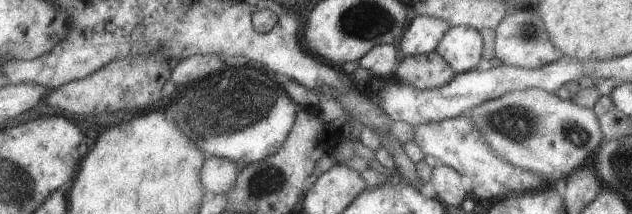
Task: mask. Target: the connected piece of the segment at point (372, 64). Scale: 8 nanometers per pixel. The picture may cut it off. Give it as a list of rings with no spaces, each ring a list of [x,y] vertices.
[[[384,44],[376,46],[358,63],[368,69],[373,77],[390,77],[397,73],[401,58],[401,49],[397,44]]]

